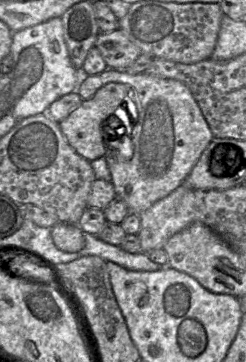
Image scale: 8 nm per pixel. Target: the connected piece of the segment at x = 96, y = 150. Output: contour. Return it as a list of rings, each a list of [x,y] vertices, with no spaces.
[[[108,83],[102,86],[91,99],[83,100],[70,114],[63,119],[59,125],[60,130],[67,139],[70,146],[83,158],[89,162],[106,154],[106,137],[104,127],[111,121],[111,116],[115,116],[119,111],[125,110],[130,104],[131,98],[128,96],[131,88],[122,83]]]

